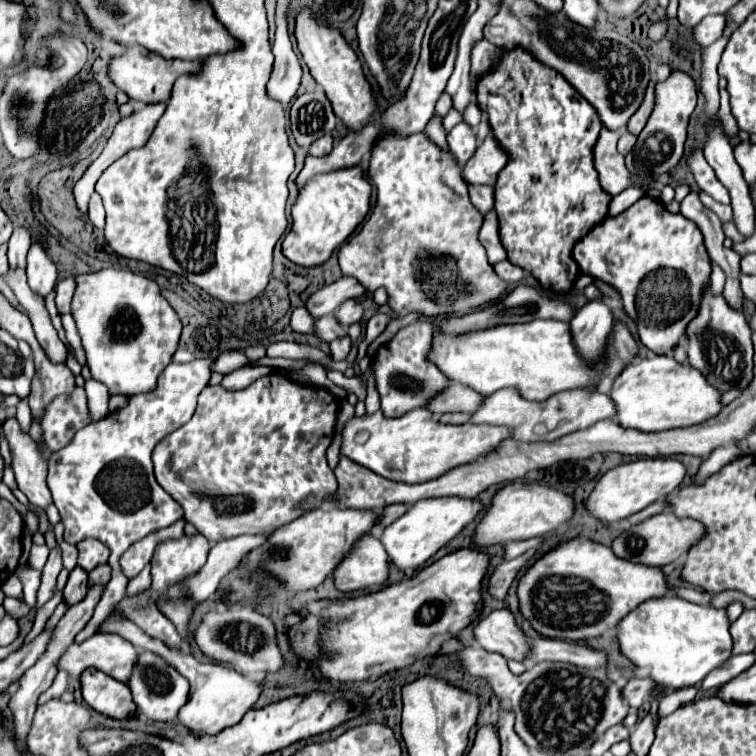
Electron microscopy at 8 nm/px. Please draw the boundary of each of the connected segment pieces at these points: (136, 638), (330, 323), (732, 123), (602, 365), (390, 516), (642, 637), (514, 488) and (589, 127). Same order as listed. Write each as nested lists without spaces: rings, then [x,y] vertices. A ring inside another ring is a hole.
[[[107,616],[101,626],[97,628],[97,632],[113,632],[123,636],[125,640],[129,640],[135,648],[139,650],[147,650],[153,652],[157,656],[161,656],[165,662],[173,664],[173,668],[177,668],[177,672],[181,672],[189,684],[191,684],[191,692],[189,692],[189,702],[185,704],[185,708],[181,708],[179,712],[179,720],[191,728],[193,734],[217,734],[227,726],[235,726],[247,710],[251,710],[255,706],[255,702],[259,700],[263,686],[261,682],[255,682],[247,676],[243,676],[241,672],[229,668],[229,666],[221,666],[221,664],[201,664],[197,662],[197,658],[191,654],[189,646],[183,644],[181,648],[171,648],[165,642],[147,636],[145,632],[141,632],[141,628],[137,628],[137,624],[125,620],[125,618],[117,618],[117,616]]]
[[[329,314],[329,316],[323,316],[317,320],[317,336],[323,340],[323,342],[333,342],[341,336],[347,336],[347,330],[345,326],[339,324],[339,320],[335,318],[335,314]]]
[[[720,89],[720,107],[718,110],[718,117],[724,127],[727,136],[735,136],[739,130],[737,122],[731,113],[729,102],[729,93],[726,89]]]
[[[533,320],[527,324],[507,324],[507,326],[497,326],[497,328],[489,328],[489,330],[481,330],[481,332],[471,332],[465,336],[445,336],[445,334],[437,334],[433,340],[433,352],[431,352],[431,360],[439,366],[441,372],[445,372],[451,380],[461,382],[473,390],[477,390],[483,396],[491,396],[493,392],[501,390],[501,388],[519,388],[521,394],[527,400],[547,400],[549,396],[563,392],[563,390],[571,390],[571,388],[587,388],[593,386],[597,388],[603,380],[615,380],[621,372],[621,368],[625,368],[625,364],[631,364],[639,354],[639,346],[635,342],[635,338],[631,336],[631,330],[621,322],[615,320],[613,324],[613,332],[607,338],[607,348],[601,356],[601,360],[597,362],[587,362],[579,352],[577,346],[573,342],[573,334],[567,322],[561,320]]]
[[[393,504],[393,506],[389,506],[389,508],[385,508],[383,510],[383,518],[381,518],[381,528],[385,528],[385,526],[389,526],[389,524],[393,524],[395,520],[399,520],[403,514],[407,512],[407,506],[405,504]]]
[[[665,596],[665,598],[653,598],[629,612],[619,624],[619,648],[621,652],[637,666],[647,668],[649,676],[671,690],[687,688],[687,686],[701,686],[703,678],[721,666],[727,664],[727,660],[733,656],[733,638],[731,638],[731,620],[727,618],[725,608],[713,608],[713,606],[699,606],[693,602],[687,602],[679,596]]]
[[[511,482],[495,494],[491,506],[485,510],[485,514],[477,526],[475,542],[479,546],[491,546],[491,544],[507,544],[513,540],[545,536],[545,534],[557,530],[561,524],[571,522],[573,514],[575,514],[573,496],[553,490],[549,486],[541,486],[541,484]]]
[[[521,46],[501,50],[491,70],[477,78],[475,94],[479,108],[489,116],[497,144],[509,158],[495,184],[495,212],[499,216],[499,234],[509,254],[509,262],[531,272],[541,286],[555,292],[567,292],[579,276],[577,262],[571,254],[573,246],[607,216],[607,206],[611,202],[611,196],[599,186],[593,168],[593,146],[601,130],[601,120],[597,120],[593,106],[587,104],[559,72],[541,64]]]

